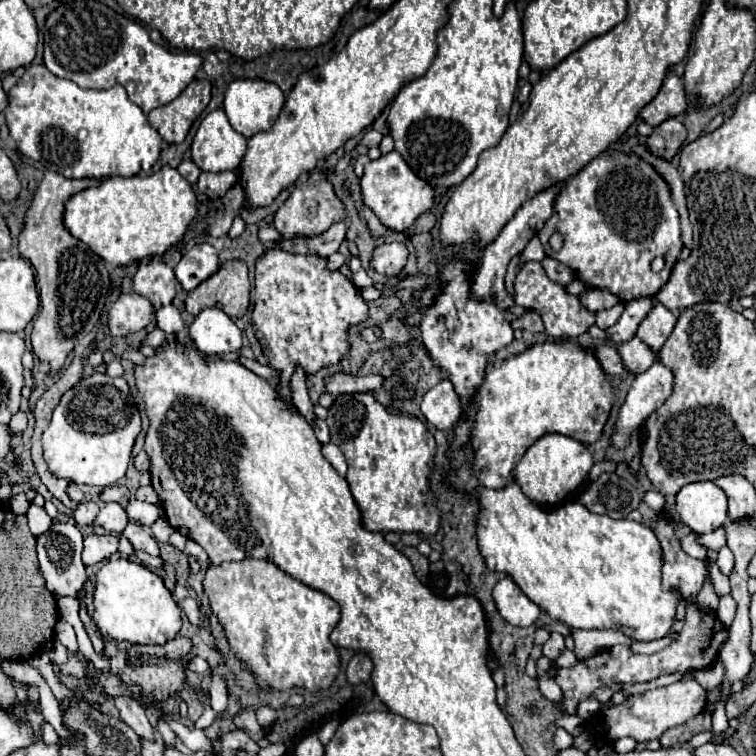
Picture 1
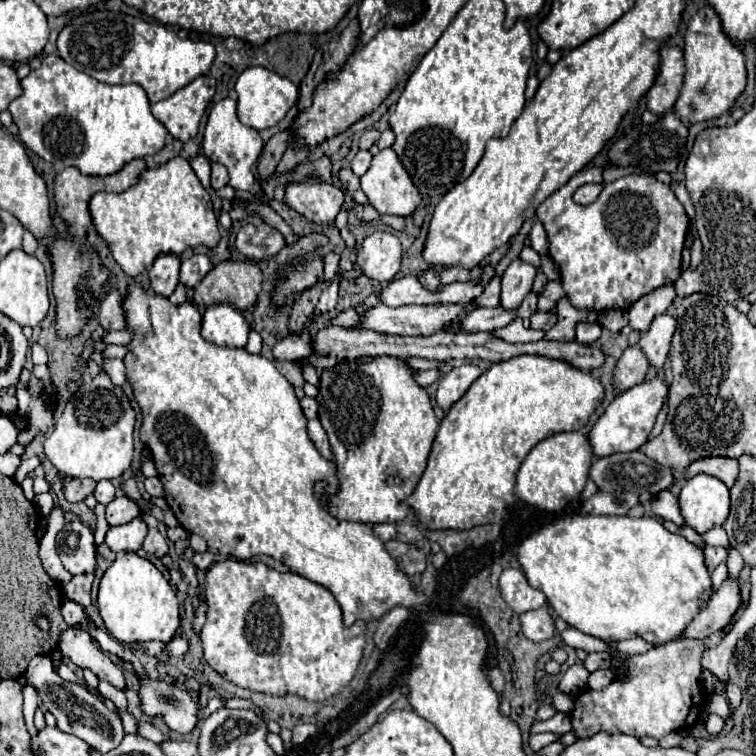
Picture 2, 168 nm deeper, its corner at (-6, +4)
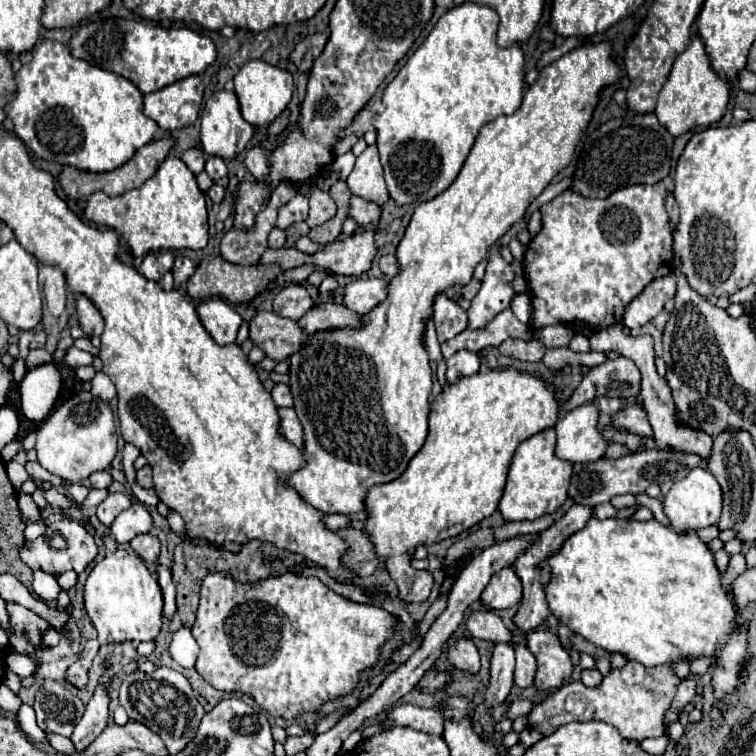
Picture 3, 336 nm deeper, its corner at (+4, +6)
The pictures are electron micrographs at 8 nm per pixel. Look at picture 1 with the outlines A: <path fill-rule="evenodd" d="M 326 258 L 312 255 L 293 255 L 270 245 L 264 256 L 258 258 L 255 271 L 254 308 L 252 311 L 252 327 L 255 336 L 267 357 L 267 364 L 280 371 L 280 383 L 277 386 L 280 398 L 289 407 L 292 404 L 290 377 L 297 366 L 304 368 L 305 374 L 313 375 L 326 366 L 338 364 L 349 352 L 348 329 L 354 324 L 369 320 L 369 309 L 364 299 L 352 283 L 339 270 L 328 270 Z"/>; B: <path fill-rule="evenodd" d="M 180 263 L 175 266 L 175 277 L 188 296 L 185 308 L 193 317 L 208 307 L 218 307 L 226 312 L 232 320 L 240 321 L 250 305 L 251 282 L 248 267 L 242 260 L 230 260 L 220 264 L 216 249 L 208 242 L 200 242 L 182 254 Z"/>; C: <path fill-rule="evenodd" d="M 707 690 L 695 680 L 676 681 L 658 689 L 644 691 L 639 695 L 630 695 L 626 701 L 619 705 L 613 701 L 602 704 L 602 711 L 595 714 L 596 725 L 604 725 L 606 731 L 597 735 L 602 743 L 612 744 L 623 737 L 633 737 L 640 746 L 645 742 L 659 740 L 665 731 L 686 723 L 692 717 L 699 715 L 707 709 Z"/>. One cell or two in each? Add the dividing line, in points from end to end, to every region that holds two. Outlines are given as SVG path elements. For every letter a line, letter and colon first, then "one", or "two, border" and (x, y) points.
A: one
B: two, border (221, 264), (212, 274), (188, 292)
C: one

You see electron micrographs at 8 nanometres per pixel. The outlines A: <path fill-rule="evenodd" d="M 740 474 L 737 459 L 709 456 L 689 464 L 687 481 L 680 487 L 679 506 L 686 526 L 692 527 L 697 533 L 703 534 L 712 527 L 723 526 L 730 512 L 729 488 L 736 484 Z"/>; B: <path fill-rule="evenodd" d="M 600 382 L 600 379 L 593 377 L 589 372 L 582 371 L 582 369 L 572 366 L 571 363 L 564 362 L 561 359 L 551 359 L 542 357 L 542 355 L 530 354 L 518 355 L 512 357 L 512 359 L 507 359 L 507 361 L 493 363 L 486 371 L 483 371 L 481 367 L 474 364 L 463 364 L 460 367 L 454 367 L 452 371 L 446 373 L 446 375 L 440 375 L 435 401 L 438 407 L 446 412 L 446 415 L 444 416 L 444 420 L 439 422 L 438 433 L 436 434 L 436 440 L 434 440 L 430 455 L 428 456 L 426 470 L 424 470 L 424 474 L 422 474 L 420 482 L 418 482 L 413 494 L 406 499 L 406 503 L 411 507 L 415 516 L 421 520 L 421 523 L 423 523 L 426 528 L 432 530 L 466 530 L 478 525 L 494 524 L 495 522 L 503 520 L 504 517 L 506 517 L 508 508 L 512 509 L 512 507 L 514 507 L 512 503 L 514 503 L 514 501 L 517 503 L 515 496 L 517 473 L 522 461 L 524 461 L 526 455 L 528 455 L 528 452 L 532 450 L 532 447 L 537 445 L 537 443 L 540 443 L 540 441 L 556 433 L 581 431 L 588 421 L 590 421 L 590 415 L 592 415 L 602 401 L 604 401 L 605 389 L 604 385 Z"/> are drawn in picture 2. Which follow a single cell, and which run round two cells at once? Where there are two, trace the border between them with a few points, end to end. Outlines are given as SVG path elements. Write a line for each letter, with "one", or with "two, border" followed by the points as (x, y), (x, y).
A: two, border (687, 478), (700, 473), (711, 474), (716, 476), (728, 488)
B: two, border (483, 371), (464, 392), (446, 412)

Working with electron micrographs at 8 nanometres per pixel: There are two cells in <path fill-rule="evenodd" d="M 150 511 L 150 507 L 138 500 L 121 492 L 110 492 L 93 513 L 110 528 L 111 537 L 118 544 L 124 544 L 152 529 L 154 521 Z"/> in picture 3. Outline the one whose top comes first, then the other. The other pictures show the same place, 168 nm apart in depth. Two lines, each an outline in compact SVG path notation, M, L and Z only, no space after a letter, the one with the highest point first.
M110 492L93 513L103 525L111 527L116 517L118 517L122 511L128 509L130 505L132 505L132 502L132 498L128 498L121 492Z
M133 499L132 505L122 511L112 526L111 537L119 544L129 543L136 535L148 533L154 525L150 507Z

